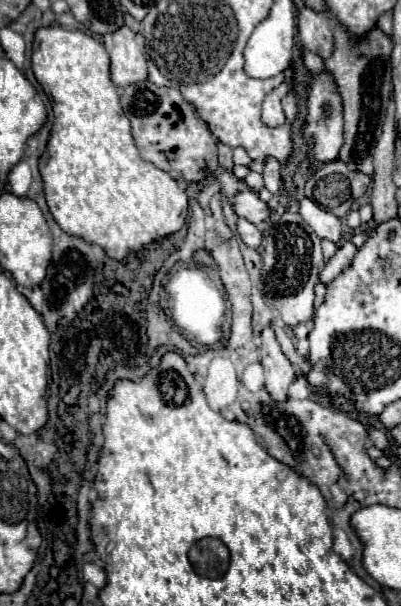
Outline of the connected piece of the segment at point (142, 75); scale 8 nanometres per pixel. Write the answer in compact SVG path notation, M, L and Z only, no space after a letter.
M122 25L112 33L114 49L110 51L110 73L118 87L126 87L146 79L148 63L146 53L136 43L136 35L128 25Z

